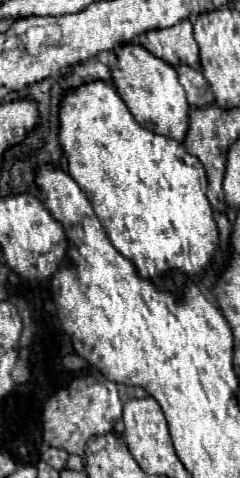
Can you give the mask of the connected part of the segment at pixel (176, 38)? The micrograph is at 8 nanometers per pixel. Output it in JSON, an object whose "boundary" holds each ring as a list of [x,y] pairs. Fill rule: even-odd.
{"boundary":[[[188,19],[180,21],[174,27],[166,29],[152,29],[138,37],[138,43],[146,47],[152,55],[164,59],[172,67],[182,63],[190,67],[200,67],[198,61],[198,45],[192,37],[192,23]]]}

